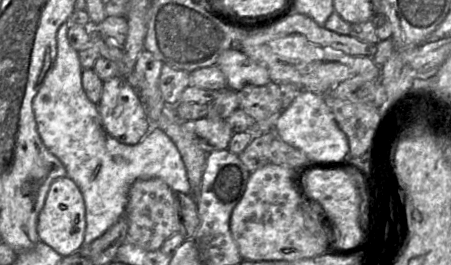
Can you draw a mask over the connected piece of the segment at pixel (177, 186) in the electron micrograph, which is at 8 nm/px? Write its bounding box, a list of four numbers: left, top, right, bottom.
[33,19,190,245]

